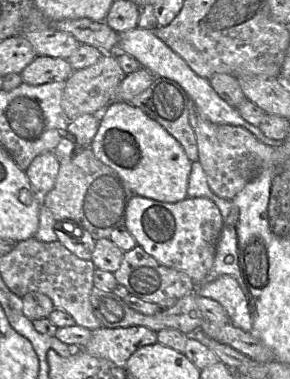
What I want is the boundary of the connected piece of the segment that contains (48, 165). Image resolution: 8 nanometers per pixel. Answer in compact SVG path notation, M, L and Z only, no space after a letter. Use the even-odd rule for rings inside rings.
M54 152L40 154L32 160L25 172L36 192L45 195L53 189L59 166L59 159Z

